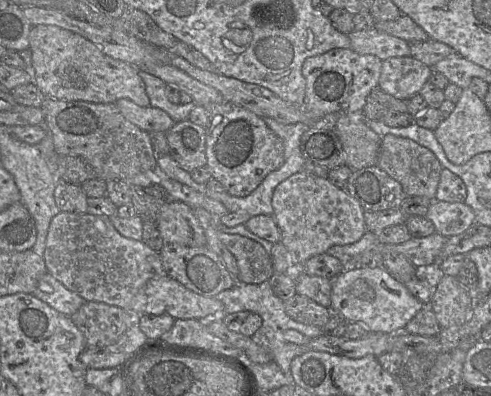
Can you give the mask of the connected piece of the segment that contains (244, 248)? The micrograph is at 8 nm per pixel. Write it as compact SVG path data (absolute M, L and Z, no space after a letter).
M217 228L220 241L235 257L239 269L237 283L261 284L273 275L271 256L258 242L239 234L228 234Z

